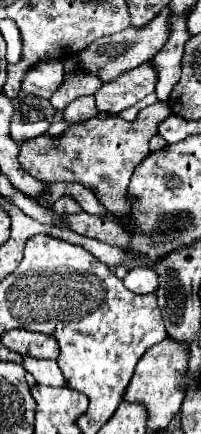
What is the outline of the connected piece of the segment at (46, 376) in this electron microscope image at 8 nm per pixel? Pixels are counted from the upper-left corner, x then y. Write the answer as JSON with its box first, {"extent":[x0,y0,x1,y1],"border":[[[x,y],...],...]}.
{"extent":[22,355,66,387],"border":[[[24,355],[22,367],[36,379],[40,385],[52,385],[52,387],[62,387],[66,385],[62,371],[58,369],[56,361],[42,361],[42,359],[32,359],[30,355]]]}

